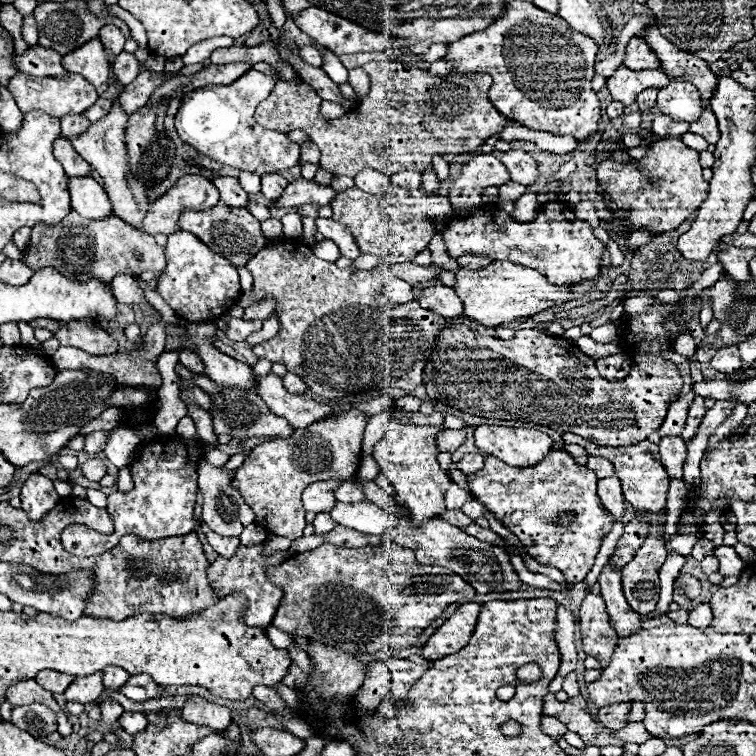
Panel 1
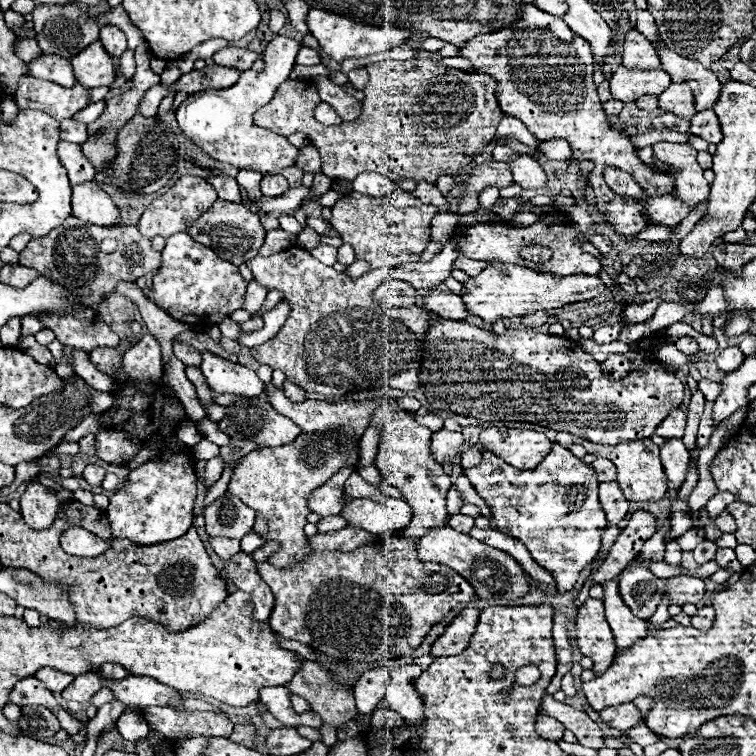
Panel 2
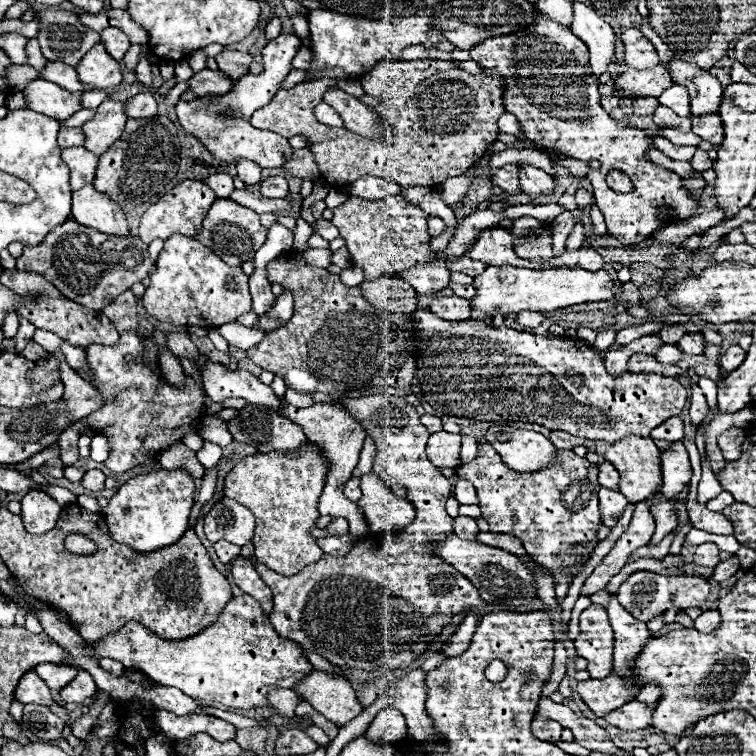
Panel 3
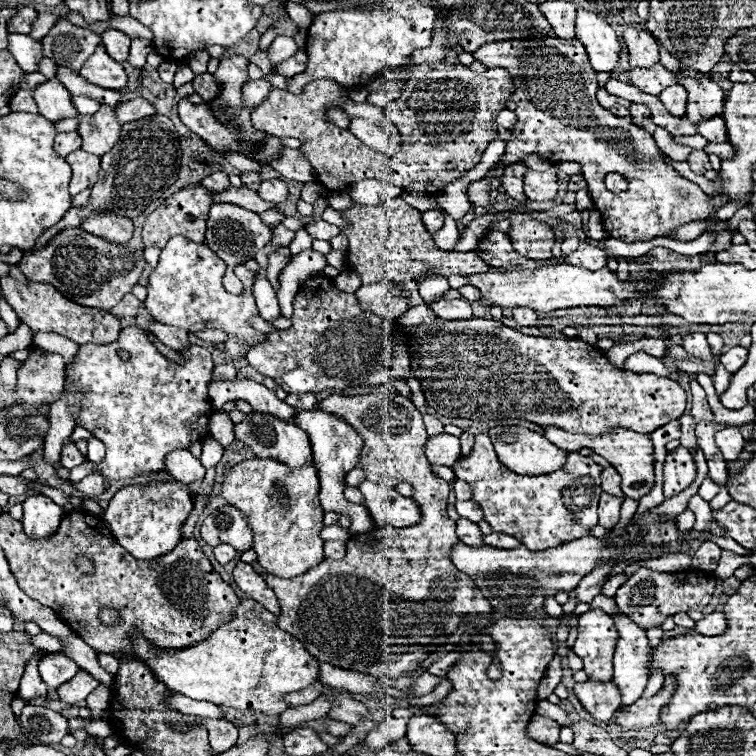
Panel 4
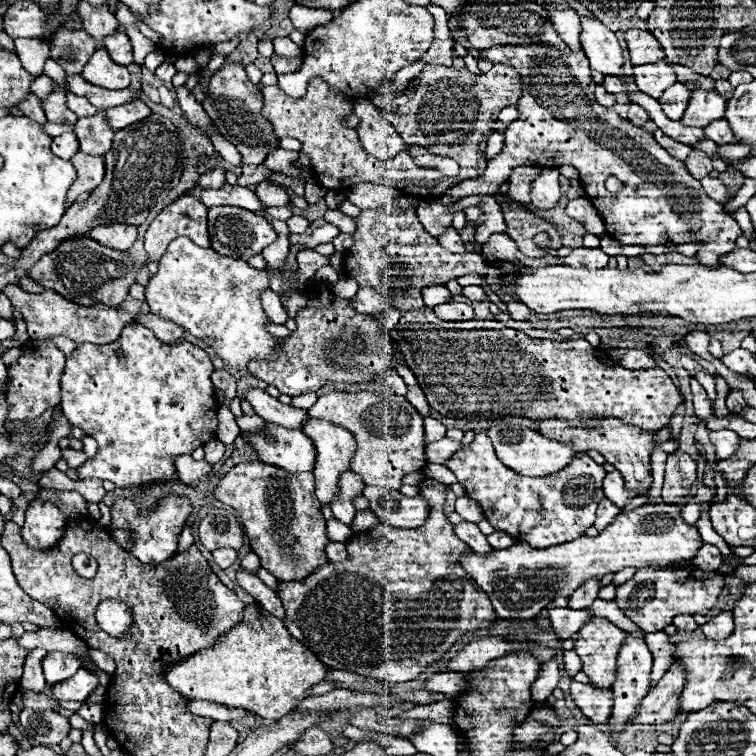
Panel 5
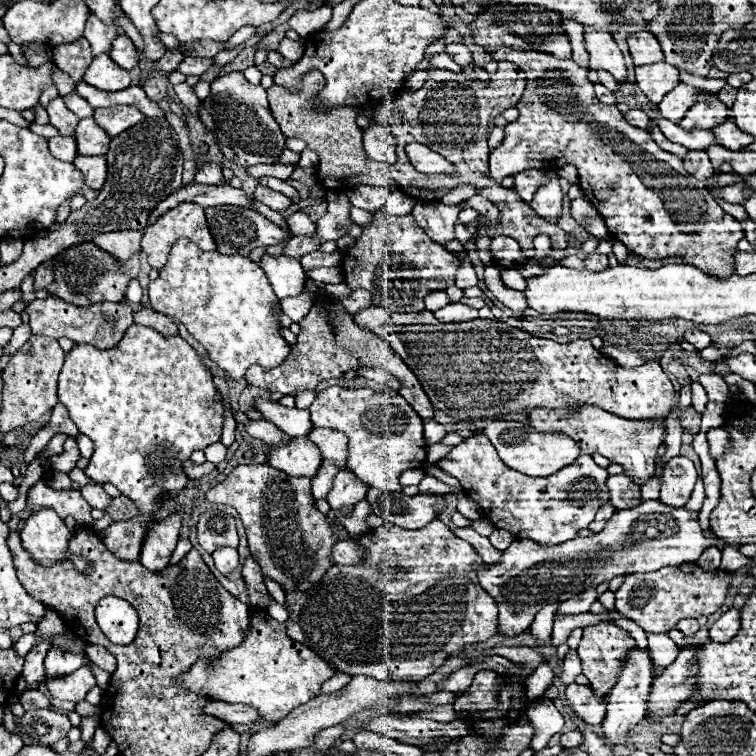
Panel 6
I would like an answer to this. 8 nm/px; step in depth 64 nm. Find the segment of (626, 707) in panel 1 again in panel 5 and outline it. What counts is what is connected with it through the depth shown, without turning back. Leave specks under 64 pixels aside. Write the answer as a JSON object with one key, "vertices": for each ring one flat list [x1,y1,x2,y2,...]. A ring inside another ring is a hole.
{"vertices":[[680,662,672,664,662,680,650,688,648,696,640,702,638,716,632,720,632,724,662,724,672,720,684,688,684,672,686,668]]}

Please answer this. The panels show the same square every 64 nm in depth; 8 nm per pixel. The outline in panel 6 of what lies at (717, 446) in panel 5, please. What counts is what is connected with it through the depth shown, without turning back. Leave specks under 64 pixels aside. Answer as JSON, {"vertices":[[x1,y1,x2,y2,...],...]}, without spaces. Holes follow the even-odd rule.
{"vertices":[[710,428,708,434,706,434,706,438,708,438,708,454,714,460,730,446,728,432,724,428]]}

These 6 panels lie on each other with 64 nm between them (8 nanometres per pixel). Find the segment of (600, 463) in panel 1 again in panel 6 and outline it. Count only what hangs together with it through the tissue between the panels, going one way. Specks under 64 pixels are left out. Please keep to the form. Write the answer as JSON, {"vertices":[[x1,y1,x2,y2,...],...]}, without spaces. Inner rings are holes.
{"vertices":[[616,474,606,480,610,488,610,504,618,510,628,510,640,504,640,488,628,480,626,474]]}

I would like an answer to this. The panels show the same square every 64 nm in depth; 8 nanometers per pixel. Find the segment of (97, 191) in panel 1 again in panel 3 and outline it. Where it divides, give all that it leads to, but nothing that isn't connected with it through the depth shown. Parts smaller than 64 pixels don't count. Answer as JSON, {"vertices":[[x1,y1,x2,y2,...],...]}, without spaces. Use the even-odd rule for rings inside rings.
{"vertices":[[92,184,72,194,72,216,78,224,93,227,110,236,130,234,124,212,108,196,96,192]]}

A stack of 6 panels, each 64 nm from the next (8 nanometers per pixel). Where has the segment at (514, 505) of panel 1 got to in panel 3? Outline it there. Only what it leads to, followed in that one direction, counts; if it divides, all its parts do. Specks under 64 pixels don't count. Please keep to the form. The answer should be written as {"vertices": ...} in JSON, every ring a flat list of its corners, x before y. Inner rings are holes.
{"vertices":[[482,438,478,442,478,456,468,464,456,466,456,474,474,484,482,508,482,518,490,524,490,530,520,538,524,550,544,568,554,572,556,598,562,602,572,581,570,572,574,564,583,558,572,554,574,544,598,542,596,528,602,522,596,496,600,490,596,464,576,456,574,452,558,450,556,464,538,472,520,474,510,470,496,454,496,450]]}

